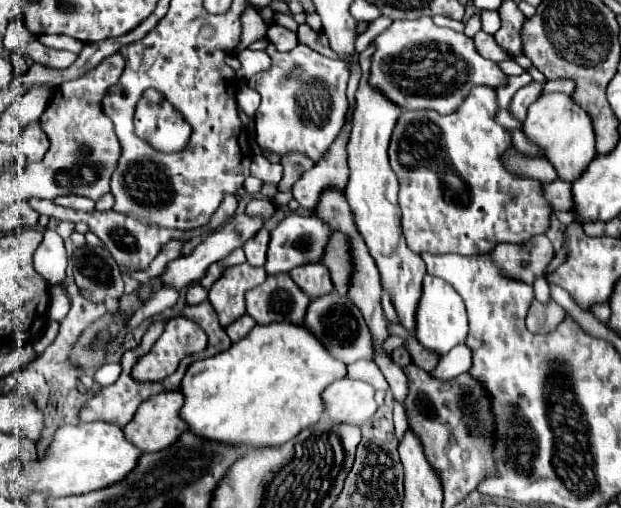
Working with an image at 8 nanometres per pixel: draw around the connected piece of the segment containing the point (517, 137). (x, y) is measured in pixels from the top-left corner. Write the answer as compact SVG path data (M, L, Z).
M514 129L509 131L509 133L511 135L513 146L521 153L524 153L530 157L543 157L543 150L534 143L530 142L522 131Z

